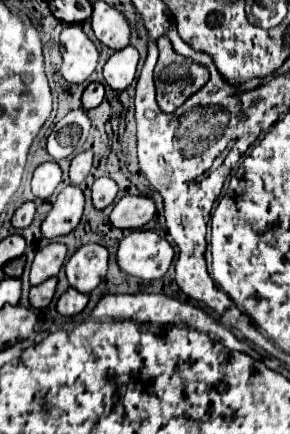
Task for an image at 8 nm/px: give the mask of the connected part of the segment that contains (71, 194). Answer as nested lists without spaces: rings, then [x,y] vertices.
[[[68,185],[60,191],[48,217],[42,223],[42,233],[48,239],[68,235],[76,229],[84,211],[84,193],[76,185]]]

